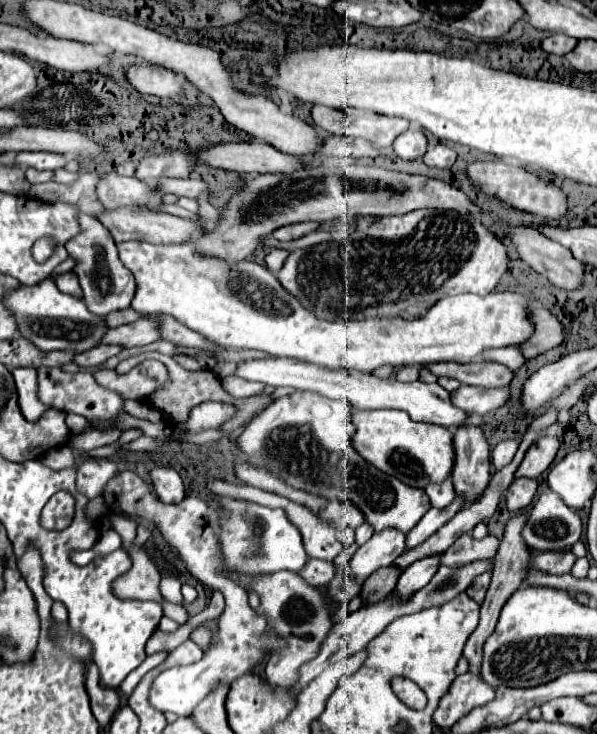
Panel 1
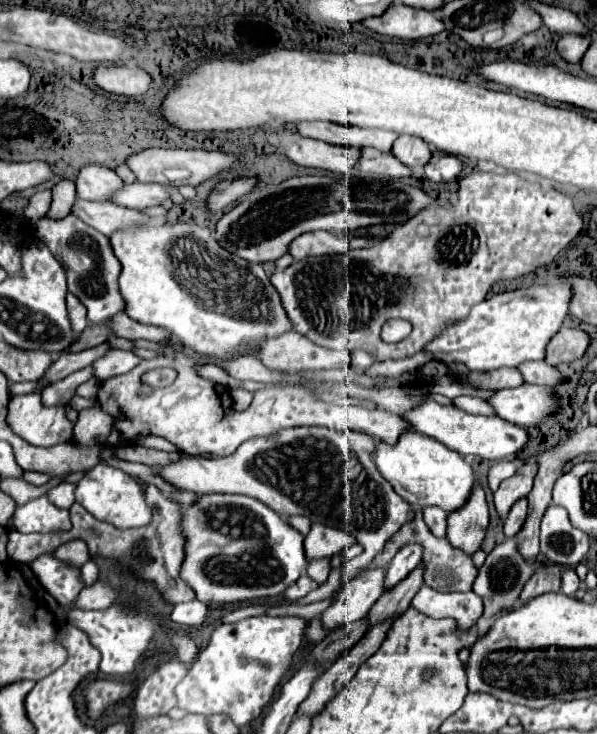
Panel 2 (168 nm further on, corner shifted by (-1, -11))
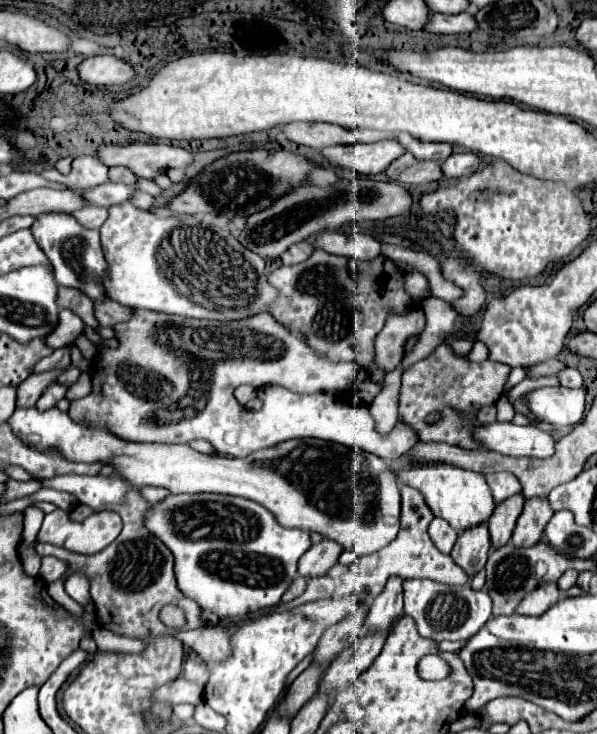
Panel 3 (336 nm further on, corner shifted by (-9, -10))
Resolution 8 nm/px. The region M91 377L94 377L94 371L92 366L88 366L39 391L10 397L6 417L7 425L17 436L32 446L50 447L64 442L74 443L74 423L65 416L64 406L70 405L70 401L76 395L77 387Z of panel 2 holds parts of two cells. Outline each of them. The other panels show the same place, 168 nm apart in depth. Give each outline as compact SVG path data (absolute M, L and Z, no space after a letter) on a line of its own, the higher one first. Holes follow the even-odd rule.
M88 366L69 374L63 380L47 385L39 390L41 403L47 407L70 405L70 401L76 395L77 387L87 382L91 377L94 377L94 371L92 366Z
M40 391L10 397L7 425L32 446L50 447L64 442L74 443L74 423L65 416L63 406L44 406Z

